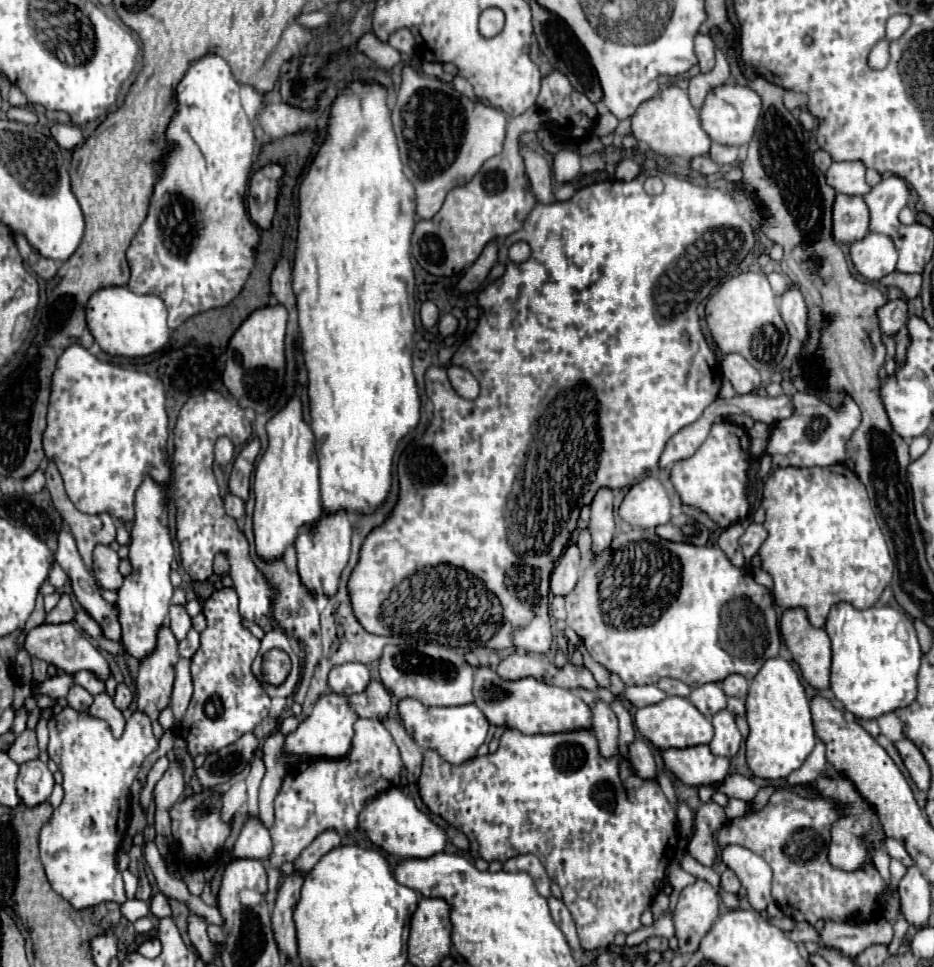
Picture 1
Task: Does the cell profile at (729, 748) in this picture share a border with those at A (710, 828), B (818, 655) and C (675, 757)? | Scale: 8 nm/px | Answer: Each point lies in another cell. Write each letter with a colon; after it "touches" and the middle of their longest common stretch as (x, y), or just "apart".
A: apart
B: apart
C: touches (718, 755)

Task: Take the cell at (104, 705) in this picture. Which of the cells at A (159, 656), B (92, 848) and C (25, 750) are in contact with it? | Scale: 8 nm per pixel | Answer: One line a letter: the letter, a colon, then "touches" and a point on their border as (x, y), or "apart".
A: apart
B: touches (108, 725)
C: apart

